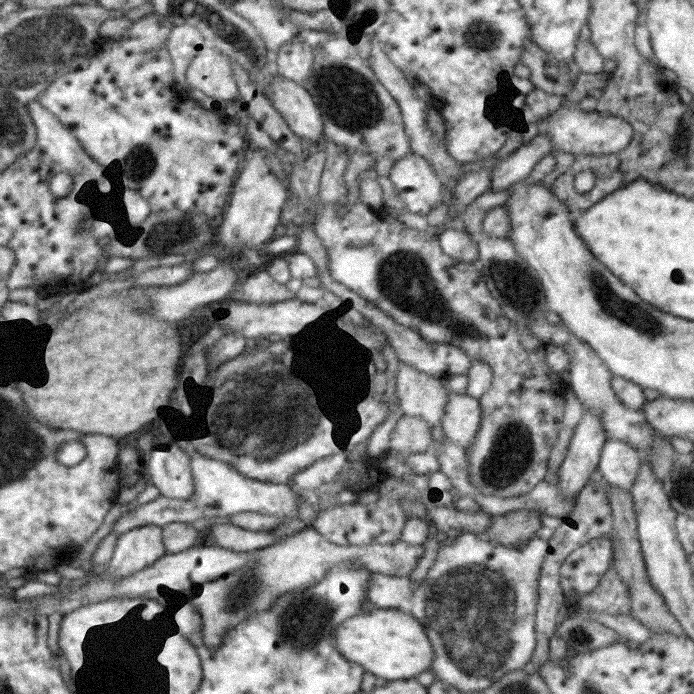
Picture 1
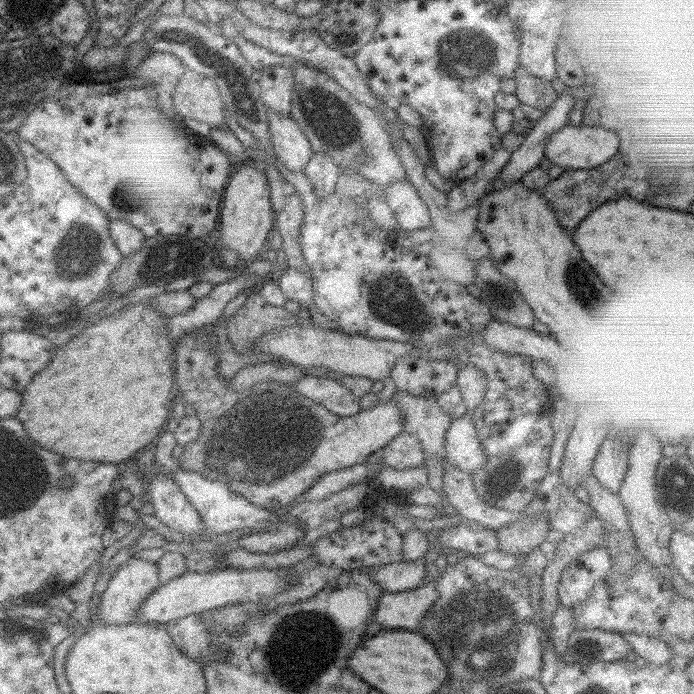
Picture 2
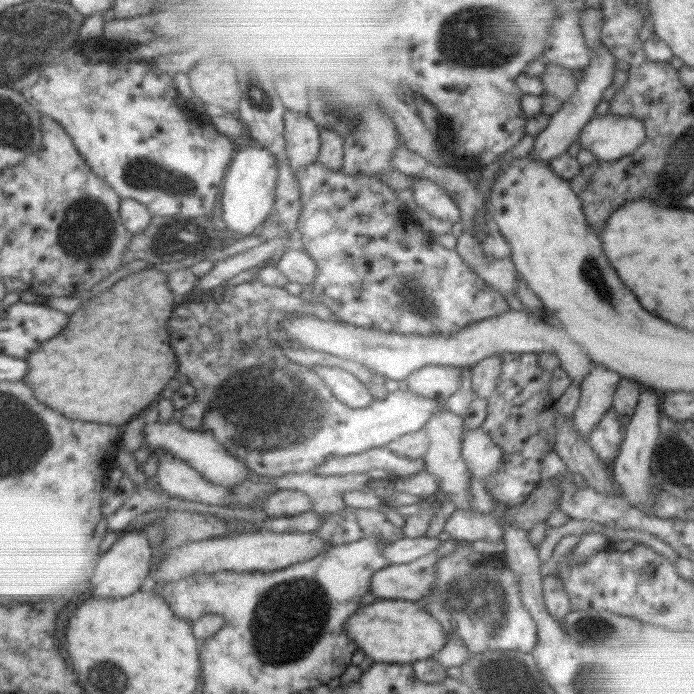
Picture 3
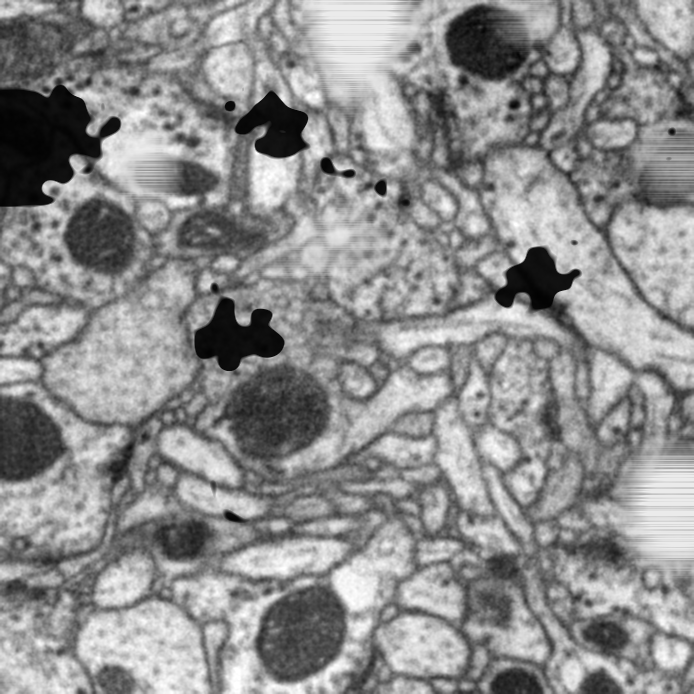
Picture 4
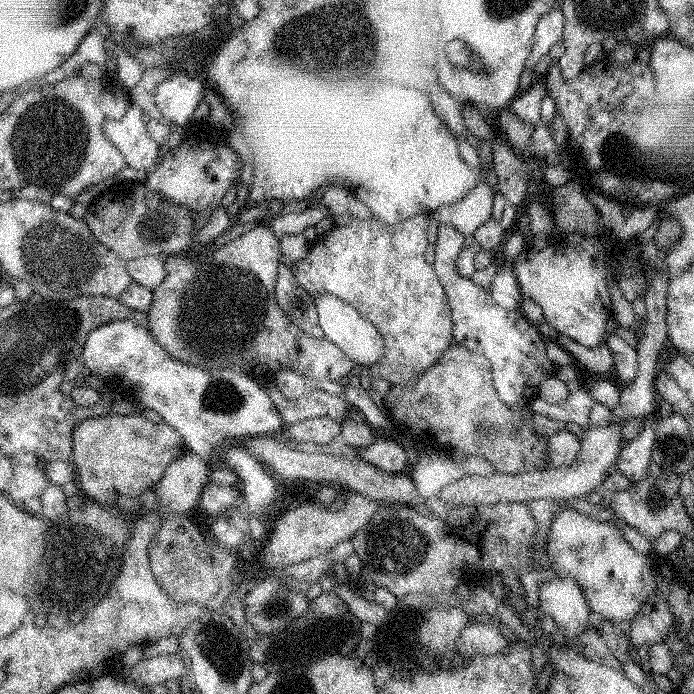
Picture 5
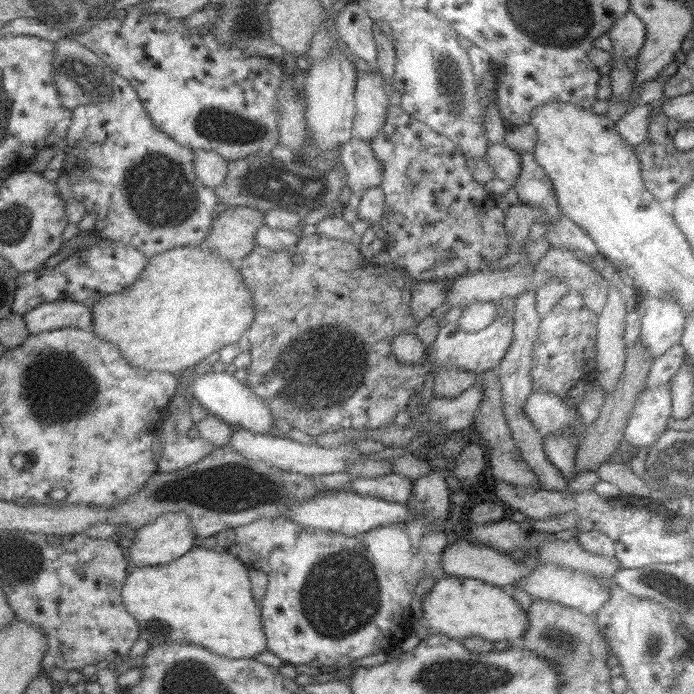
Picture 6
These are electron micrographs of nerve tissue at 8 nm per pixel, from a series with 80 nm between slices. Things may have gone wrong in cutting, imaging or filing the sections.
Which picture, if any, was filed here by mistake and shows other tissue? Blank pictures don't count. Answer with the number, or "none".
5

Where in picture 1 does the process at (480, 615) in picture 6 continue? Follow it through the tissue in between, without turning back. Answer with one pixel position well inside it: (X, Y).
(391, 645)

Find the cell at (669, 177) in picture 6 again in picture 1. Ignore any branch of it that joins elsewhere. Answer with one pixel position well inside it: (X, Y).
(670, 146)

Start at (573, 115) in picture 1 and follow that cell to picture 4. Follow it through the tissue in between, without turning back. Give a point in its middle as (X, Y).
(606, 135)

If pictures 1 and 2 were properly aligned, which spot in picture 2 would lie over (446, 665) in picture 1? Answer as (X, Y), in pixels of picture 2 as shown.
(447, 682)

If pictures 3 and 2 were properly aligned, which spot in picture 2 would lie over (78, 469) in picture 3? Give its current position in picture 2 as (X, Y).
(81, 504)

